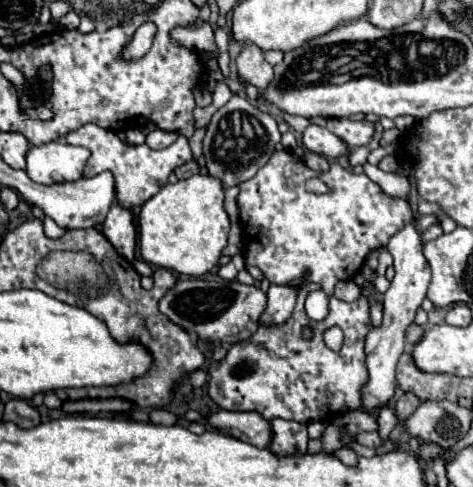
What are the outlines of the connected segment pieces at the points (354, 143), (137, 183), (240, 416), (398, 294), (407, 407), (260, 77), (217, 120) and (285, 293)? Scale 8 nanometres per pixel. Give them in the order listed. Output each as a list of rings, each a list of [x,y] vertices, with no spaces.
[[[329,118],[325,122],[327,130],[331,130],[337,138],[341,138],[349,148],[367,146],[373,136],[373,122],[367,120],[351,120],[351,118]]]
[[[85,124],[85,126],[69,132],[65,136],[65,140],[69,144],[85,146],[91,150],[91,158],[83,170],[85,178],[97,176],[105,170],[109,170],[113,174],[115,188],[117,188],[115,200],[119,206],[123,206],[127,210],[139,210],[151,196],[155,196],[167,184],[167,178],[175,168],[179,168],[191,160],[191,148],[189,148],[189,140],[185,136],[179,136],[169,148],[151,150],[145,144],[141,144],[141,146],[123,144],[113,130],[105,130],[97,124]]]
[[[219,410],[209,416],[209,422],[213,428],[239,438],[247,444],[253,444],[257,448],[269,448],[271,444],[271,424],[257,412],[227,412]]]
[[[415,222],[407,224],[403,230],[399,230],[387,244],[389,254],[393,256],[393,268],[395,276],[391,280],[391,286],[383,294],[383,322],[379,328],[371,328],[371,332],[365,338],[365,354],[367,354],[367,372],[369,378],[361,388],[361,408],[363,412],[371,414],[373,418],[379,416],[379,410],[389,404],[395,392],[395,368],[399,356],[407,350],[405,332],[409,324],[415,318],[417,308],[427,296],[427,286],[431,280],[429,264],[421,252],[423,242],[421,234],[415,230]]]
[[[407,392],[405,396],[401,396],[401,398],[395,402],[395,408],[393,408],[397,420],[399,420],[399,422],[401,422],[401,420],[407,420],[407,418],[415,412],[417,404],[419,404],[419,400],[417,400],[417,396],[413,396],[411,392]]]
[[[247,44],[237,56],[239,74],[253,84],[255,88],[267,88],[269,80],[273,80],[273,66],[263,58],[263,50],[255,44]]]
[[[233,94],[231,100],[211,116],[211,122],[203,138],[207,174],[217,178],[223,188],[239,186],[241,182],[253,178],[257,170],[271,158],[279,140],[281,132],[277,130],[277,122],[273,120],[273,116],[259,110],[247,98]]]
[[[271,284],[269,292],[267,292],[267,308],[261,314],[259,324],[263,324],[263,326],[279,326],[279,324],[287,322],[293,308],[295,308],[297,292],[299,292],[299,288]]]

